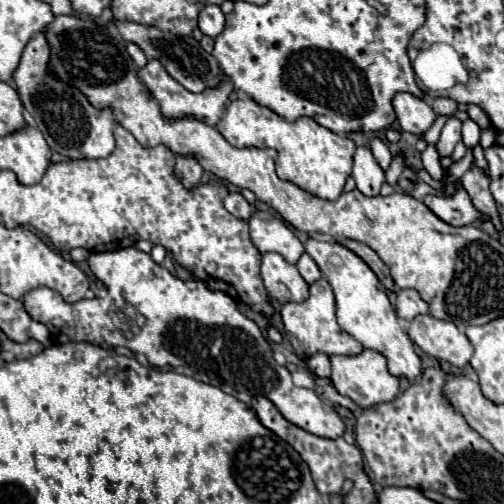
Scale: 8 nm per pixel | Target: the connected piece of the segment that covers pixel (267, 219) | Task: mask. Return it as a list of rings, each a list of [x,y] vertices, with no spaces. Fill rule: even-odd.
[[[255,212],[249,218],[249,234],[251,242],[259,248],[261,254],[277,252],[291,264],[295,264],[305,252],[299,238],[287,228],[287,224],[279,216],[271,212]]]

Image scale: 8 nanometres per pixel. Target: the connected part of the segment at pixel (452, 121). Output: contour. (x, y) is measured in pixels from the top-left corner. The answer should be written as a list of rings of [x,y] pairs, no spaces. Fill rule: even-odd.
[[[449,118],[447,124],[445,124],[443,130],[441,130],[441,138],[439,138],[439,142],[435,144],[439,156],[441,156],[441,158],[451,156],[451,154],[453,154],[453,148],[455,148],[457,142],[461,142],[461,120],[457,120],[457,118]]]

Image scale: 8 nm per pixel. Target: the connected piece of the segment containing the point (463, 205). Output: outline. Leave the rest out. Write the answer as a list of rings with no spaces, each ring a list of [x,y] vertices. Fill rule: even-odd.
[[[457,190],[455,196],[451,198],[443,198],[443,196],[425,196],[423,204],[435,214],[439,216],[443,222],[453,224],[453,226],[467,226],[467,224],[483,224],[485,220],[489,220],[483,212],[479,212],[469,194],[465,190]]]

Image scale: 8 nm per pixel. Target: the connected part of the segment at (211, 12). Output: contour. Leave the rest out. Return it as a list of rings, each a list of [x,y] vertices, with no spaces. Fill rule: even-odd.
[[[207,4],[201,12],[199,12],[199,30],[205,34],[205,36],[219,36],[225,28],[225,16],[221,12],[219,6],[215,4]]]

